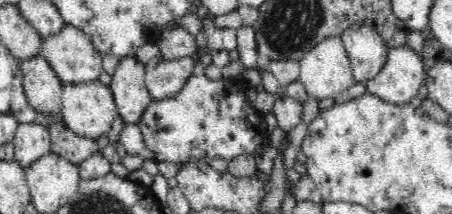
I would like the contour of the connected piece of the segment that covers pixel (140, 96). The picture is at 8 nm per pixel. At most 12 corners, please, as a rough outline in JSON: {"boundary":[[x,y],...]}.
{"boundary":[[121,57],[110,90],[126,124],[153,100],[145,66]]}

